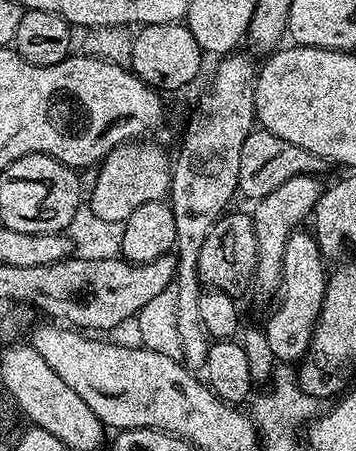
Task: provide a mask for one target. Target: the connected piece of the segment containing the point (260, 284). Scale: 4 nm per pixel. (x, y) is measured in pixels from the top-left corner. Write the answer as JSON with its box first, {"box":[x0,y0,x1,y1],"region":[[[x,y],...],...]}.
{"box":[251,175,323,301],"region":[[[301,175],[287,179],[277,190],[256,201],[251,215],[257,243],[257,272],[253,275],[252,291],[261,300],[272,301],[278,295],[283,274],[283,252],[287,250],[287,238],[302,227],[305,219],[314,215],[317,199],[321,197],[323,184],[316,175]]]}

